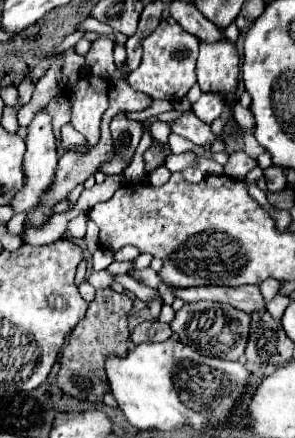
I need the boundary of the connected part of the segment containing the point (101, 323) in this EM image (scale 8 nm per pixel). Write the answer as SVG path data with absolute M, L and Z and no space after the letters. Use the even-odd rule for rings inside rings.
M111 288L97 290L95 300L89 304L83 320L79 320L79 324L69 334L69 340L59 360L61 368L57 374L57 384L65 394L79 400L101 402L103 394L109 392L103 362L107 356L125 356L125 352L129 350L127 314L131 306L133 306L133 300L127 294L117 294ZM75 378L83 378L85 382L73 382Z

